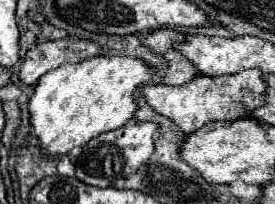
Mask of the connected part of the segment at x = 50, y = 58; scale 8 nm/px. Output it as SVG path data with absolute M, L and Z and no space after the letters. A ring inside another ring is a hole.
M62 38L38 42L24 56L24 64L20 68L20 78L24 84L36 84L40 76L58 68L66 62L82 62L84 58L100 54L102 46L94 40L82 38Z

